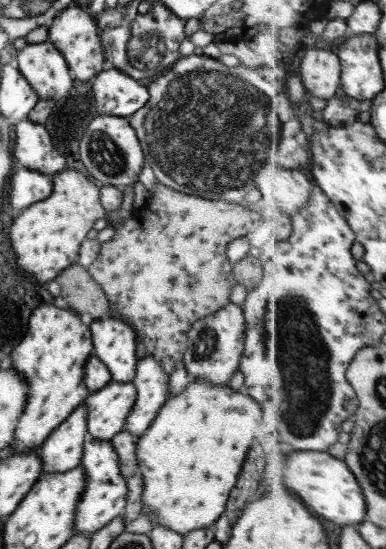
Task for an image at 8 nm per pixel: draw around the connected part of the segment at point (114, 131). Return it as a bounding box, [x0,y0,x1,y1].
[79,116,144,188]

